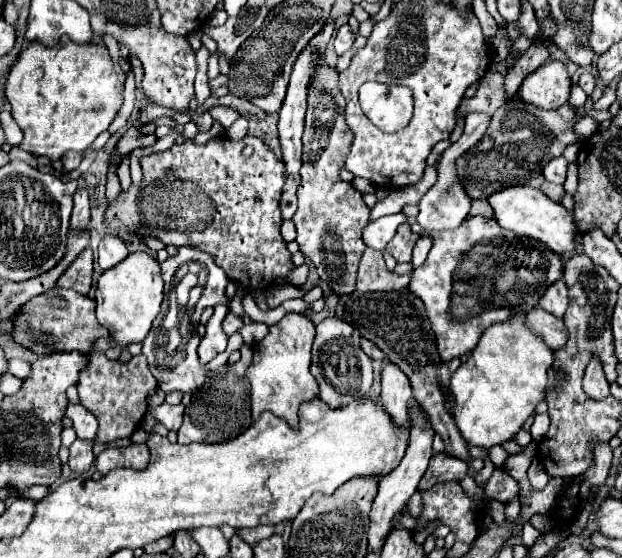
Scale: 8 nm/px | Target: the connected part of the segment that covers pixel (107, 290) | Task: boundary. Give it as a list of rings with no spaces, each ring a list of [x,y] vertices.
[[[106,234],[98,246],[98,264],[102,270],[106,270],[98,278],[98,288],[96,288],[98,322],[108,328],[116,344],[126,346],[132,342],[142,342],[152,326],[152,320],[160,312],[164,300],[164,280],[160,276],[158,260],[148,252],[130,254],[126,242],[120,236]]]

